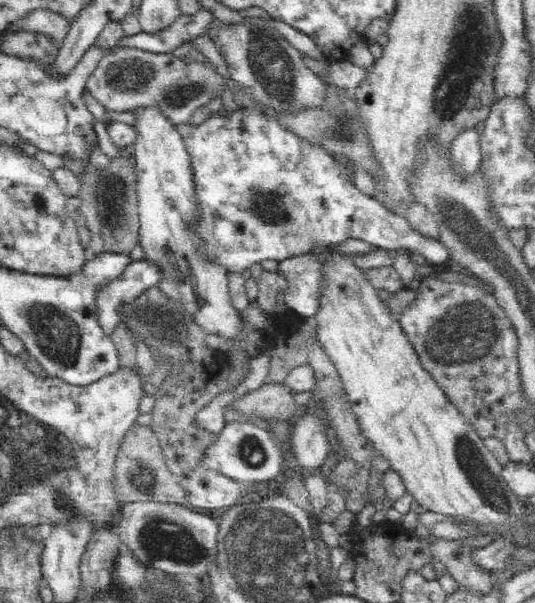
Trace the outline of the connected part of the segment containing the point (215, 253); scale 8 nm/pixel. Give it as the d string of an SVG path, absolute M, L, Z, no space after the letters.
M239 109L232 117L222 117L213 114L213 116L199 128L193 127L192 122L186 122L185 124L177 126L176 129L195 167L197 194L199 194L199 200L201 200L201 206L203 206L203 211L201 211L203 212L203 221L201 221L199 232L204 235L204 239L206 239L206 243L208 243L206 251L208 251L210 257L217 258L217 260L221 260L223 264L227 265L231 273L233 271L241 273L241 271L249 268L255 262L258 263L258 261L262 259L274 259L280 262L285 258L303 256L308 253L311 243L315 243L315 241L322 241L322 243L326 243L326 245L327 243L334 243L334 245L337 245L345 241L345 239L349 239L349 237L365 239L377 245L378 248L387 249L389 251L399 249L399 247L409 247L412 252L421 251L424 253L427 257L427 261L431 263L443 263L449 257L447 250L443 248L443 244L441 244L440 241L431 242L421 238L419 233L411 229L411 226L406 222L402 214L389 209L389 206L385 205L379 198L371 198L355 188L354 183L352 183L348 177L350 169L345 162L339 158L327 155L325 150L321 148L311 147L311 145L305 143L305 141L281 128L275 120L265 120L257 116L257 114L245 113L243 110Z

